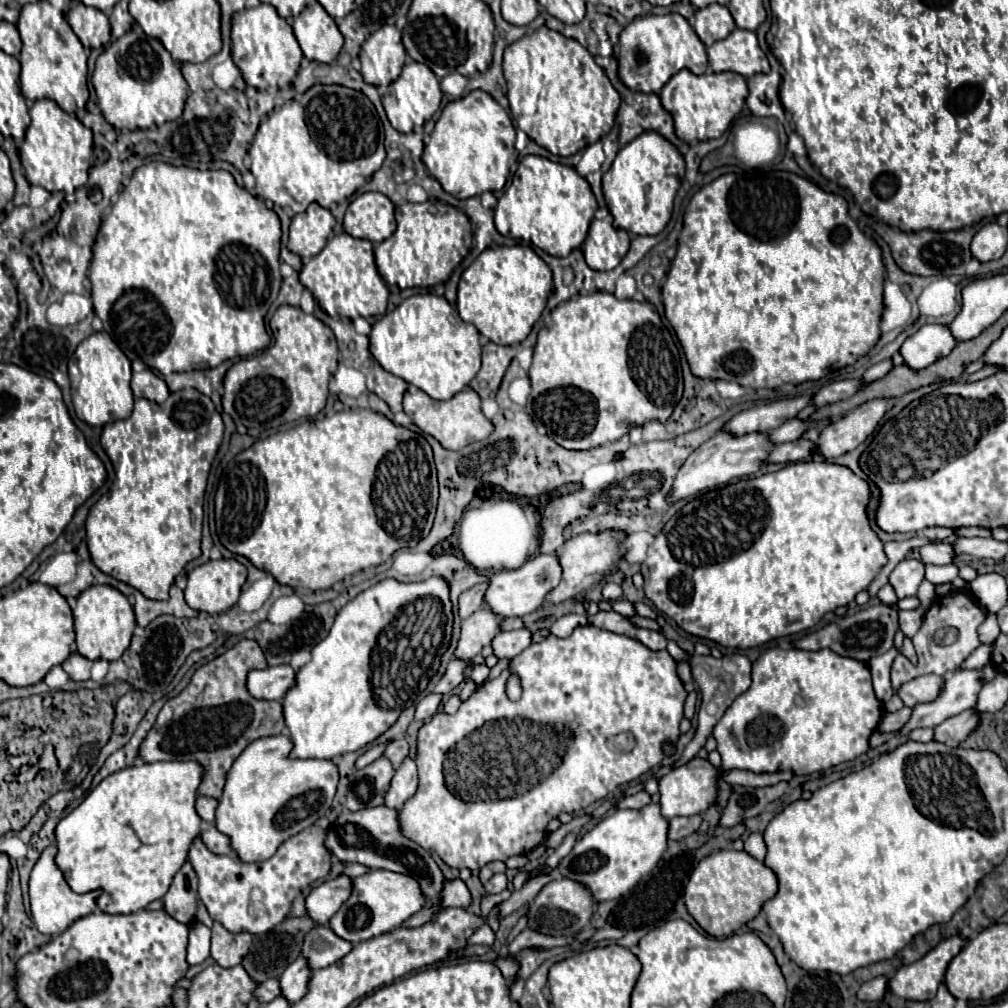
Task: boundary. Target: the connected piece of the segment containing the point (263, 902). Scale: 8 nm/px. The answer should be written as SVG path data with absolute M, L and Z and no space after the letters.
M318 824L298 832L296 836L288 838L278 852L264 862L236 862L236 858L230 856L218 856L212 854L200 838L194 840L188 860L194 866L194 872L200 880L200 900L208 908L208 914L212 920L220 922L228 932L240 934L264 934L272 930L272 926L278 926L290 916L294 898L308 886L312 886L316 880L322 880L330 874L332 868L332 852L328 846L324 846L326 830Z

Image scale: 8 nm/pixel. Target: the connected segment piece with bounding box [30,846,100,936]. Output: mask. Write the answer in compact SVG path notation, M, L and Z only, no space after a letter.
M48 846L40 854L40 858L38 858L38 862L36 862L36 866L30 874L30 910L32 910L34 924L42 934L58 936L74 920L78 920L86 914L92 914L96 910L98 896L100 896L100 890L92 890L92 892L86 892L86 894L76 894L68 886L62 870L56 866L56 846Z

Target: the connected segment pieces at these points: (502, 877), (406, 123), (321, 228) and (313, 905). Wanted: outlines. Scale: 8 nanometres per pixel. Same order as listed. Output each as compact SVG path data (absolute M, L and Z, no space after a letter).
M494 874L494 876L484 884L484 888L486 888L488 894L498 894L498 892L502 892L506 886L508 886L506 874Z
M420 62L406 64L400 78L396 82L392 82L389 89L388 93L383 96L382 103L390 124L398 132L404 132L404 134L412 132L414 126L422 126L440 108L440 100L442 100L440 80L428 66L424 66Z
M310 204L306 212L296 214L290 224L290 240L288 250L298 254L300 258L312 258L316 256L328 242L332 228L334 228L334 216L330 210Z
M340 874L334 880L328 880L320 886L316 886L310 896L306 898L308 916L318 924L328 924L332 914L340 910L340 906L348 900L348 890L352 890L352 878L346 874Z

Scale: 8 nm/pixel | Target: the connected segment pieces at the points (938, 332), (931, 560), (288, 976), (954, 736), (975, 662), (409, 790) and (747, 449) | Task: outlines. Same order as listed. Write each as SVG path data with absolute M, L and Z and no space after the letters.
M928 324L928 326L922 326L914 336L910 336L902 344L900 352L904 356L904 362L910 368L922 370L932 362L936 362L938 358L948 356L956 344L958 342L956 338L952 338L952 332L948 330L948 326Z
M930 542L920 548L920 556L924 564L944 566L944 564L954 564L954 558L958 554L952 550L952 542Z
M296 958L296 962L292 962L284 970L284 974L280 976L280 986L288 1002L298 1002L300 998L304 998L304 994L308 994L308 974L312 974L312 970L304 966L304 958Z
M976 708L964 710L962 714L948 718L940 726L936 726L934 728L934 740L942 742L942 744L958 746L960 742L964 742L972 734L972 730L976 730L976 726L980 726L978 710Z
M982 644L964 660L962 668L980 668L990 662L990 656L992 656L992 644Z
M406 758L390 782L390 790L386 794L386 806L400 810L400 806L404 806L404 802L416 794L416 788L418 788L416 764L412 758Z
M720 430L716 436L706 440L698 450L694 450L684 462L684 466L678 470L670 502L688 498L700 490L714 488L718 484L728 484L730 480L758 472L760 468L768 466L768 454L774 446L776 444L770 440L768 434L744 434L744 438L732 438L732 434L724 434L724 430Z

